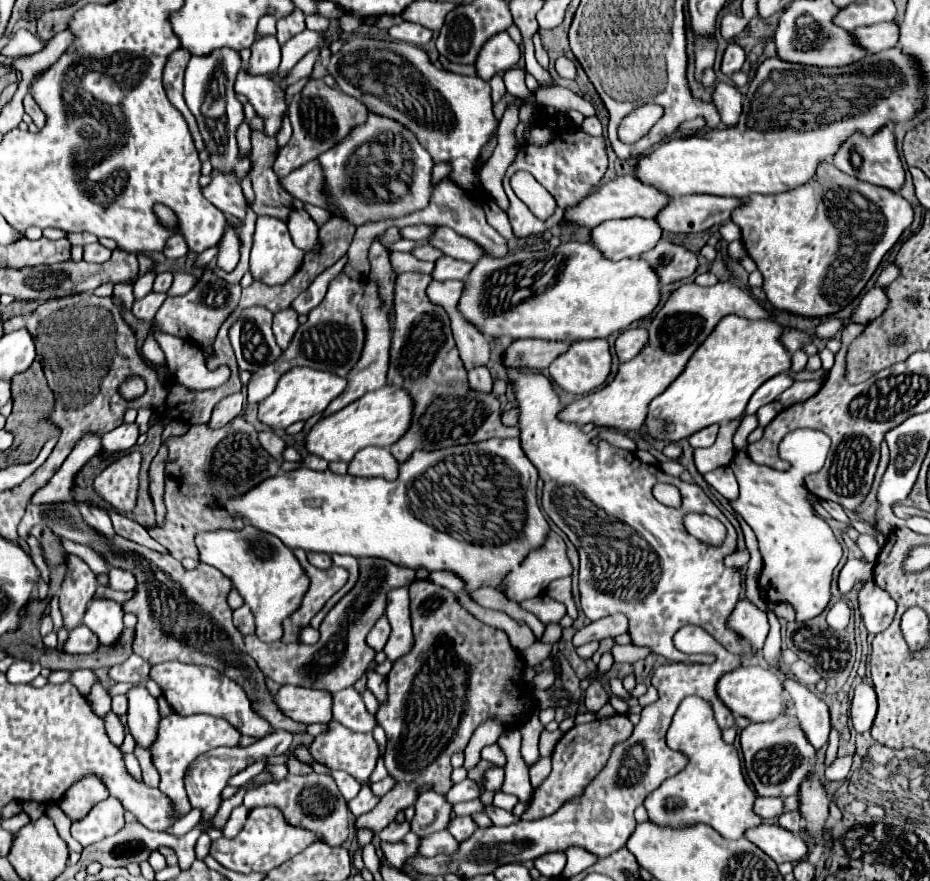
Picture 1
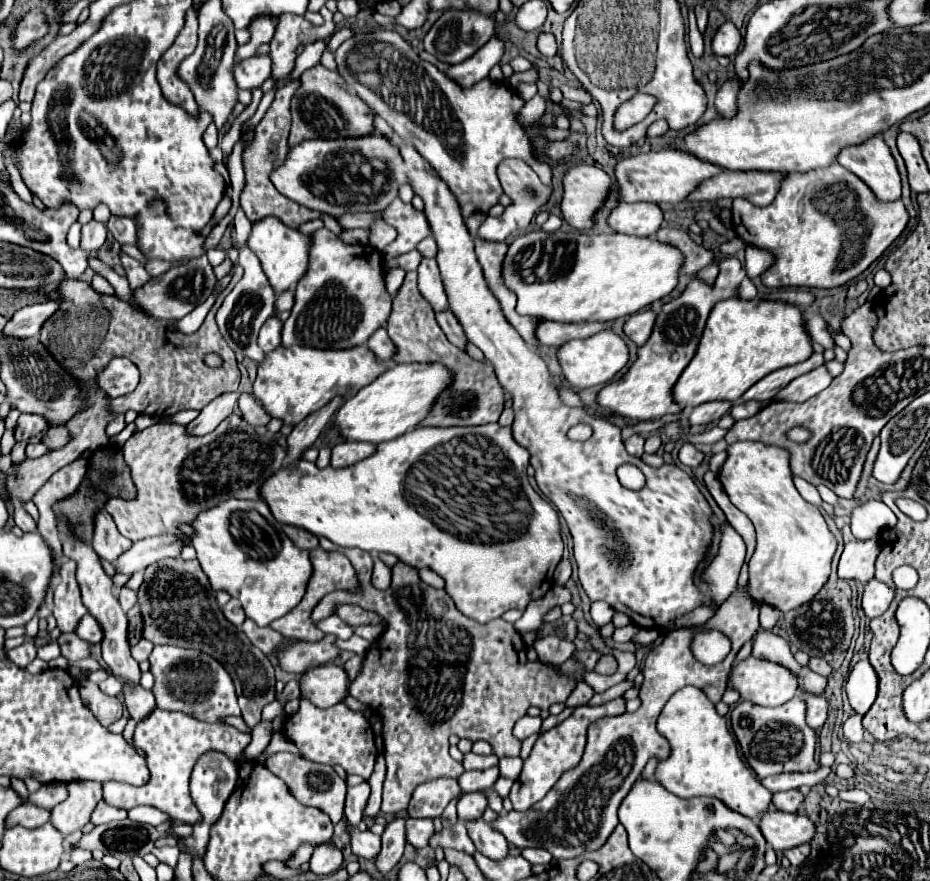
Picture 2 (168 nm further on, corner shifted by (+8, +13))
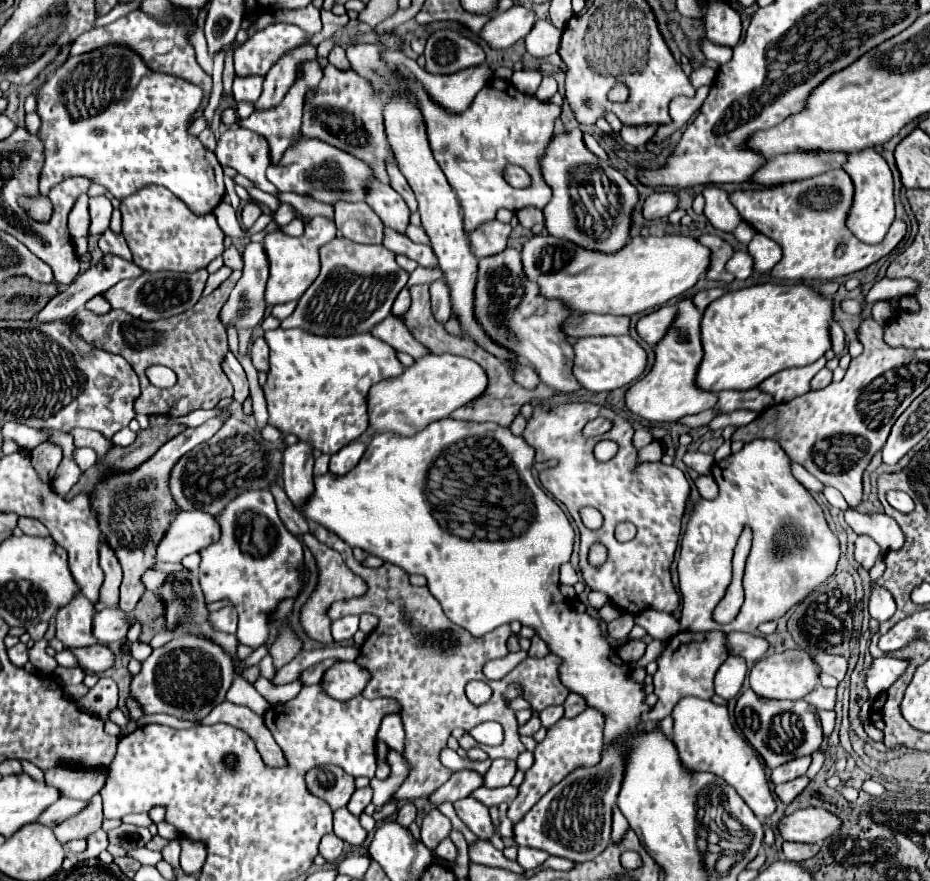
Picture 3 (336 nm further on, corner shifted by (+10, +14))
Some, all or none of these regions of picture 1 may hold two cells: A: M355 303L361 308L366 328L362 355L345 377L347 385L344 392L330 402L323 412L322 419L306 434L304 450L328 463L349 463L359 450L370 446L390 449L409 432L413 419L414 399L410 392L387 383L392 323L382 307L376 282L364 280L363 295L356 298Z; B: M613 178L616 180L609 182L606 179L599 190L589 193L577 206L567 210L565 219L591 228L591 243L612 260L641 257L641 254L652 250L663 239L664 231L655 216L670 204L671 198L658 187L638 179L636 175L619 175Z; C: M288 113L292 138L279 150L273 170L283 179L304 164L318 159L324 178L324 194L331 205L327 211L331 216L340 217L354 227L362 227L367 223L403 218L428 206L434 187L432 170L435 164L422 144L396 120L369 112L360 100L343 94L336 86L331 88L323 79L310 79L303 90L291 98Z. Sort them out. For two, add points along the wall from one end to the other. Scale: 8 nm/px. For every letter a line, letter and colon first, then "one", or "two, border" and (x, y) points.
A: two, border (386, 382), (383, 386), (366, 392), (360, 398), (348, 403), (340, 410), (322, 418)
B: two, border (654, 219), (641, 216), (609, 219), (602, 221), (592, 229)
C: two, border (369, 112), (363, 123), (355, 126), (348, 135), (324, 151), (318, 158)

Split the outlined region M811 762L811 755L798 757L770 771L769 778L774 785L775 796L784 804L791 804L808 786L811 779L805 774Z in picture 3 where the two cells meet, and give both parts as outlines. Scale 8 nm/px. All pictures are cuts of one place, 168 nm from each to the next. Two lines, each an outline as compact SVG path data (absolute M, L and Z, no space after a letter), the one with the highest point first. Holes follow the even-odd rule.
M808 755L794 758L791 762L782 764L782 766L778 766L778 768L774 768L769 773L771 783L775 786L790 781L793 778L799 778L799 776L805 775L811 762L812 756Z
M799 776L799 778L793 778L790 781L783 782L783 784L775 785L773 791L780 801L789 805L803 792L810 780L811 779L808 778L808 776Z

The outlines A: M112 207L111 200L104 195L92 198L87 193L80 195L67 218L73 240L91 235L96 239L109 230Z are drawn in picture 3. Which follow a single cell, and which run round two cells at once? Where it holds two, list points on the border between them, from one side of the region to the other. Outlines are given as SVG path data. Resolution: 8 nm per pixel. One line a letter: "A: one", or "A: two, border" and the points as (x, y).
A: two, border (89, 198), (88, 213), (90, 221), (88, 223), (88, 231), (91, 234)

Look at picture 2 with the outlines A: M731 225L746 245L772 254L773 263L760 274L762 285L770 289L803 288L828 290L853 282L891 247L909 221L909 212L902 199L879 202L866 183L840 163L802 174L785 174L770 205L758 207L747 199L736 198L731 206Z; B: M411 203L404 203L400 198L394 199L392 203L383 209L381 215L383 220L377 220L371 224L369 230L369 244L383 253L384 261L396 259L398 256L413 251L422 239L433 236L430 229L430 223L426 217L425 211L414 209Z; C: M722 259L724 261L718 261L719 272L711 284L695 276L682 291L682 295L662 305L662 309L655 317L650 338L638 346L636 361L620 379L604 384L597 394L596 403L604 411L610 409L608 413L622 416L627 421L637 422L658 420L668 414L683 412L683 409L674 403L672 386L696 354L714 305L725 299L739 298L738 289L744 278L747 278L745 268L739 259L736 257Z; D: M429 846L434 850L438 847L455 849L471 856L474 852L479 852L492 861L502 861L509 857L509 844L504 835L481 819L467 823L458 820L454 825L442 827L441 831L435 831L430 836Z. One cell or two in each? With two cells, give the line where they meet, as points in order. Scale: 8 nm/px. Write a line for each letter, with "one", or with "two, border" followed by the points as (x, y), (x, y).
A: one
B: two, border (382, 220), (390, 224), (397, 235), (380, 251)
C: one
D: two, border (465, 823), (466, 832), (473, 842), (476, 851)

